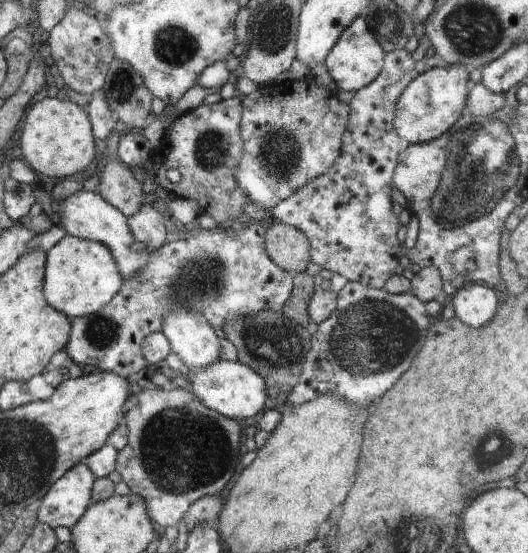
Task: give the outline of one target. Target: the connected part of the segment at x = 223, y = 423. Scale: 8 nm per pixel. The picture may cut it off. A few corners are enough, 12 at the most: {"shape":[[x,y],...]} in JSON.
{"shape":[[188,388],[141,389],[115,468],[178,526],[239,464],[244,426]]}

